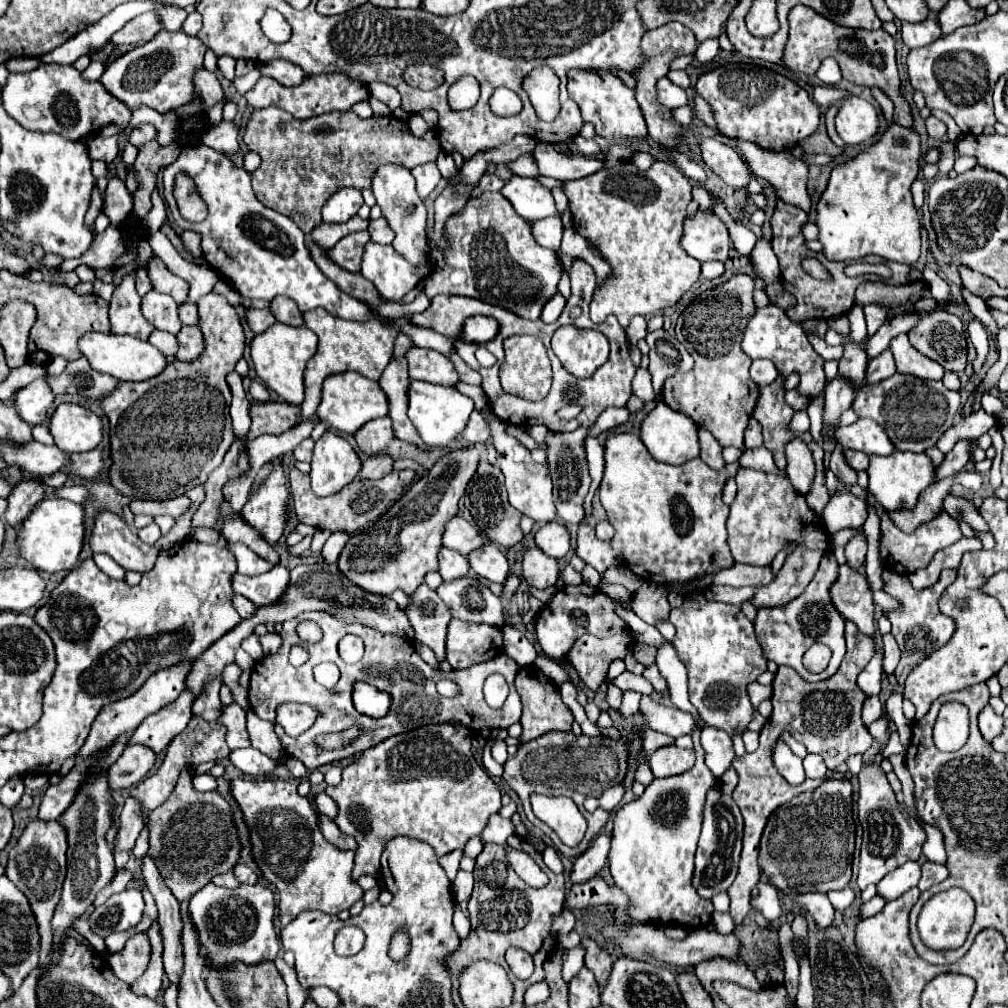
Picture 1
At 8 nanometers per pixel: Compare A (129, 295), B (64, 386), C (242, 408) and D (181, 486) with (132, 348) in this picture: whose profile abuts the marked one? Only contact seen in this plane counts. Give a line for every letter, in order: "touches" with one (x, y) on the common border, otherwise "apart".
A: touches (130, 336)
B: touches (99, 370)
C: apart
D: touches (148, 379)

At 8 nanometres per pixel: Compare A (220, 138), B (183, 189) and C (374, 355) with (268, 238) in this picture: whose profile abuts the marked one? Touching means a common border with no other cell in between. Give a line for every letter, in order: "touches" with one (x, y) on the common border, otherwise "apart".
A: touches (214, 149)
B: touches (198, 194)
C: touches (338, 315)

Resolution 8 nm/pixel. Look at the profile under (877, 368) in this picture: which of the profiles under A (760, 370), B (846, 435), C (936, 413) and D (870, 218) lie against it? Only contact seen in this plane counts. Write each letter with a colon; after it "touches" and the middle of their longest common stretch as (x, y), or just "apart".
A: apart
B: apart
C: touches (880, 381)
D: apart

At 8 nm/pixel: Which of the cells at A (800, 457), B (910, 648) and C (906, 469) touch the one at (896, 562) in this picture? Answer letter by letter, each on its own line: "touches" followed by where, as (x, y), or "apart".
A: apart
B: touches (895, 572)
C: touches (878, 500)

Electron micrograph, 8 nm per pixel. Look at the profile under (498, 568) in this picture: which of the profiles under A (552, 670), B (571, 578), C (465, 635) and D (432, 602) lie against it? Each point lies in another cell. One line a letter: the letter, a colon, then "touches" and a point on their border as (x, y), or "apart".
A: apart
B: apart
C: apart
D: apart

